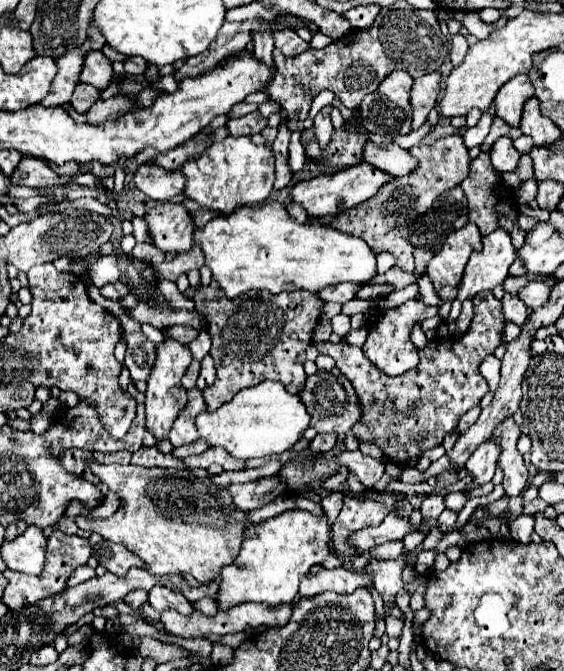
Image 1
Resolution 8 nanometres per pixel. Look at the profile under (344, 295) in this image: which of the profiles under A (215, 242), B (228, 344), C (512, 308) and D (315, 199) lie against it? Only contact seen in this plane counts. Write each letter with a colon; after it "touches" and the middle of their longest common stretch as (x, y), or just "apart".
A: touches (339, 283)
B: touches (320, 297)
C: apart
D: apart

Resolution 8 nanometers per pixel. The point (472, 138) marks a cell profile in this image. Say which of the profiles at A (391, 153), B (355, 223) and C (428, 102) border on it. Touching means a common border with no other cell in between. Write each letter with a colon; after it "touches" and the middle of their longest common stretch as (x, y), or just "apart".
A: apart
B: touches (464, 143)
C: apart

